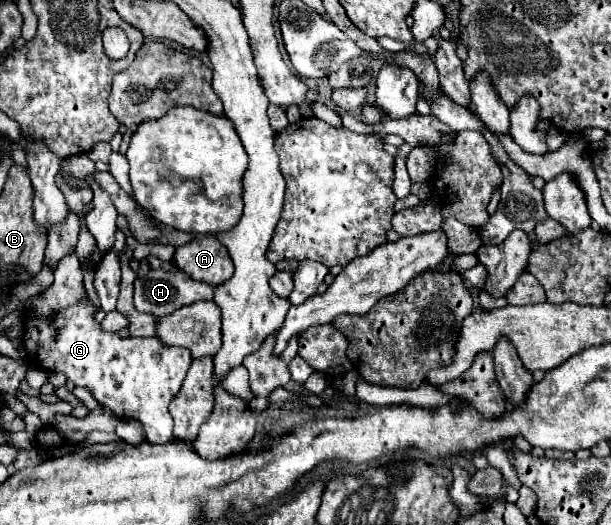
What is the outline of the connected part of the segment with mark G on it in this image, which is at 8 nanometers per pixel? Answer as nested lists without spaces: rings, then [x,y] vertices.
[[[84,296],[78,304],[72,304],[68,308],[58,308],[50,318],[38,316],[36,312],[28,312],[24,316],[24,350],[26,358],[34,364],[38,364],[46,372],[60,372],[64,374],[74,386],[90,390],[90,394],[96,398],[96,402],[108,410],[112,410],[118,418],[132,418],[138,420],[144,428],[146,440],[150,444],[166,444],[174,438],[172,434],[172,416],[168,412],[170,400],[178,394],[180,384],[188,372],[188,366],[192,362],[192,356],[182,346],[166,346],[160,338],[120,338],[118,334],[104,332],[100,322],[96,322],[94,314],[100,308],[90,300],[90,296]]]

